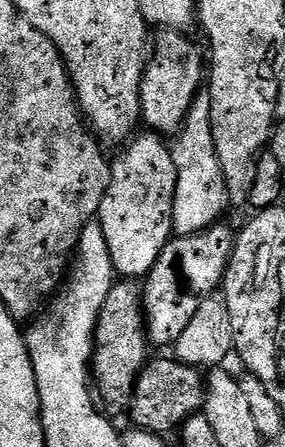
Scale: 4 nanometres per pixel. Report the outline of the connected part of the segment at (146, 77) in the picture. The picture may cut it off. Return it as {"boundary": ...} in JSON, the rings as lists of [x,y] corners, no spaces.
{"boundary":[[[162,29],[152,39],[149,61],[141,77],[141,117],[150,131],[162,136],[176,135],[185,122],[191,104],[203,90],[203,62],[188,33]]]}

